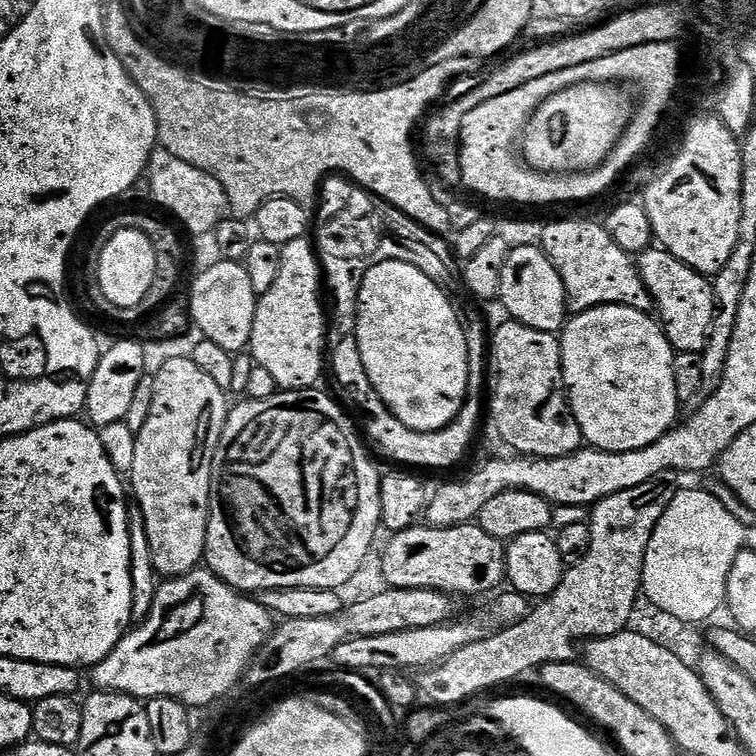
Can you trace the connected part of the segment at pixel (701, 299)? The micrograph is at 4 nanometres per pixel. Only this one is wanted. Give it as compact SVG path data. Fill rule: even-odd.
M661 251L659 255L652 269L646 272L646 283L652 293L655 311L660 311L658 323L676 352L701 353L710 338L716 313L712 280L674 258L674 254Z

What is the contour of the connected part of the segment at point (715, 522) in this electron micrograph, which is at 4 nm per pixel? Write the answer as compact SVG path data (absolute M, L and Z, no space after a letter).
M681 487L670 502L666 514L662 514L658 526L654 526L650 546L646 546L643 595L648 596L650 602L654 602L654 606L659 610L672 614L681 622L703 625L703 620L710 619L719 608L725 607L730 566L734 566L734 558L738 558L738 554L749 547L748 536L750 529L742 526L741 522L726 510L722 502L703 487Z

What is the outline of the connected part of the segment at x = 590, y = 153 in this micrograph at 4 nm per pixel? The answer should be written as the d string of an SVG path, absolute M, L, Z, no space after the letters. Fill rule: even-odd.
M575 84L542 102L522 133L525 165L553 174L597 168L616 149L632 118L634 108L624 91L614 84Z

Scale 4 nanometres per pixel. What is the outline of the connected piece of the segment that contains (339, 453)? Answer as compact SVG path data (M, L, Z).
M319 387L303 388L301 392L289 392L287 390L277 391L276 395L266 398L265 400L241 399L241 404L233 403L231 405L228 417L224 423L222 430L222 438L216 447L216 453L212 459L212 489L210 490L210 502L208 503L208 529L206 530L206 542L204 543L203 563L208 571L214 573L219 580L225 580L232 588L241 594L259 594L261 592L269 592L275 588L331 588L339 590L343 584L350 582L350 577L358 570L358 566L362 566L362 562L373 551L376 540L376 532L381 531L380 527L380 478L381 469L376 469L374 461L368 457L368 452L364 449L364 444L360 441L360 436L356 433L356 428L352 425L352 420L327 396L326 393L320 392Z

